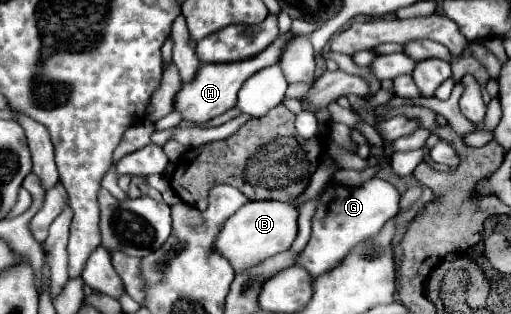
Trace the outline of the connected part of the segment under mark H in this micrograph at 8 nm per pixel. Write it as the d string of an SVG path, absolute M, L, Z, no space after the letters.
M292 33L288 35L282 35L278 37L268 49L264 49L260 55L252 57L252 59L246 59L246 61L238 61L238 63L216 63L216 65L202 65L196 73L196 77L188 83L182 83L180 91L176 93L174 97L174 111L178 111L182 115L182 121L190 121L190 123L206 123L222 113L226 113L228 109L234 107L236 103L236 95L238 95L238 89L242 87L242 83L254 75L256 71L268 67L268 65L274 65L278 63L280 59L280 53L282 53L282 47L284 43L292 37Z

